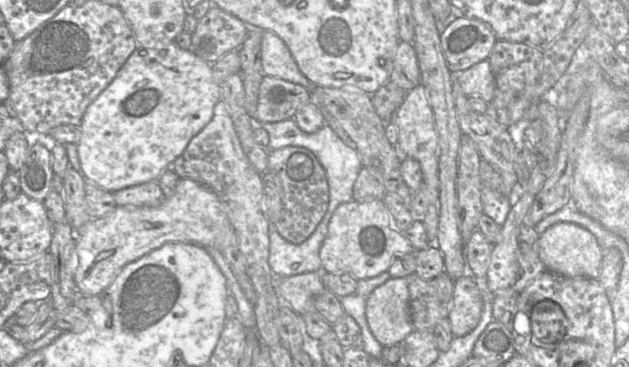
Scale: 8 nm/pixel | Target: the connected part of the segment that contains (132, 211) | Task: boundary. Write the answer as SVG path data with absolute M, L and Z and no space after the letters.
M181 178L175 194L158 207L119 206L75 230L78 254L75 283L84 295L100 296L125 265L167 243L193 243L223 252L233 235L237 234L218 195L196 181Z

